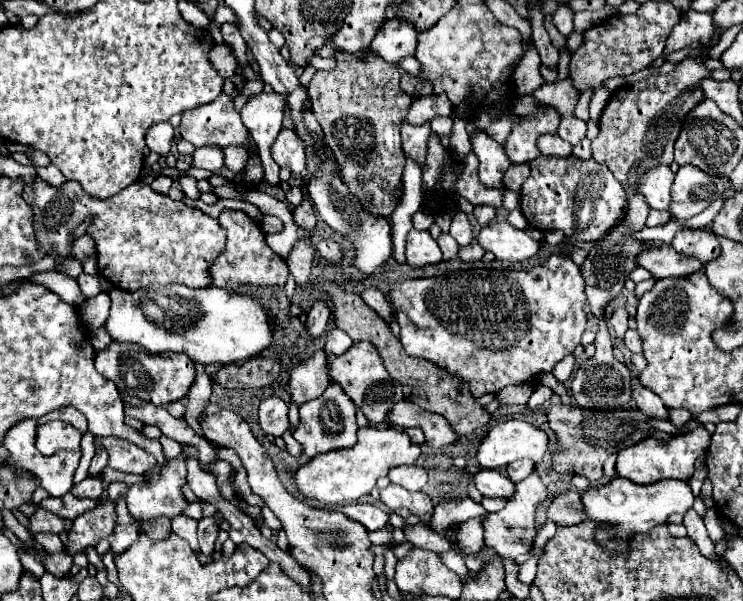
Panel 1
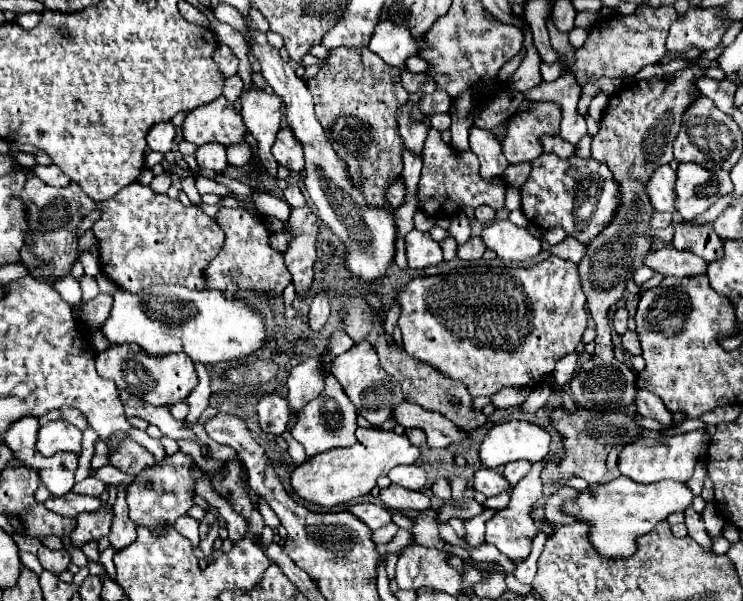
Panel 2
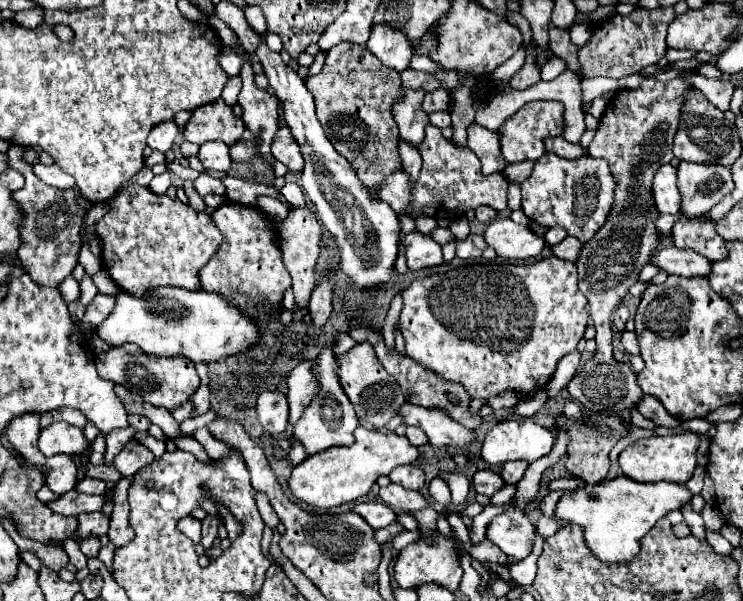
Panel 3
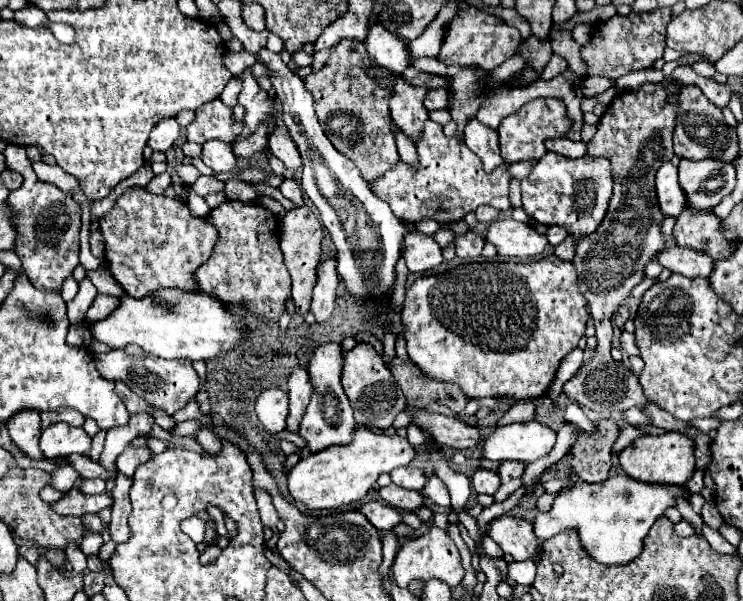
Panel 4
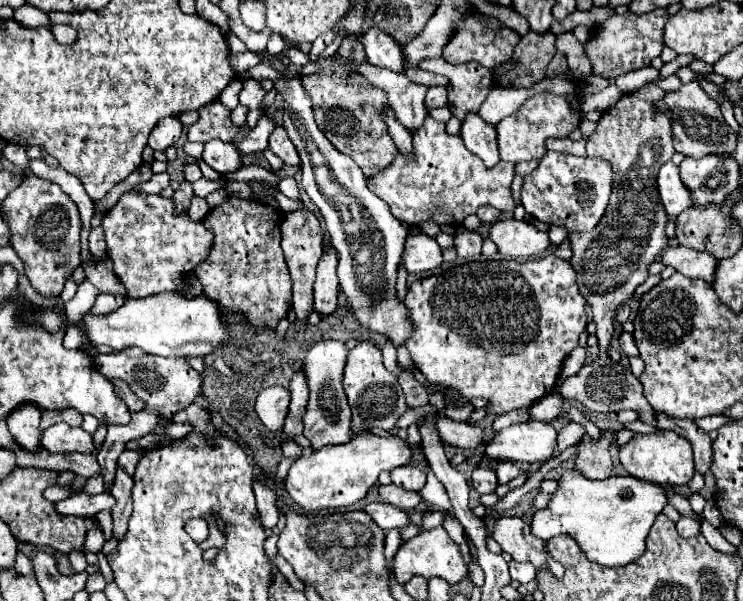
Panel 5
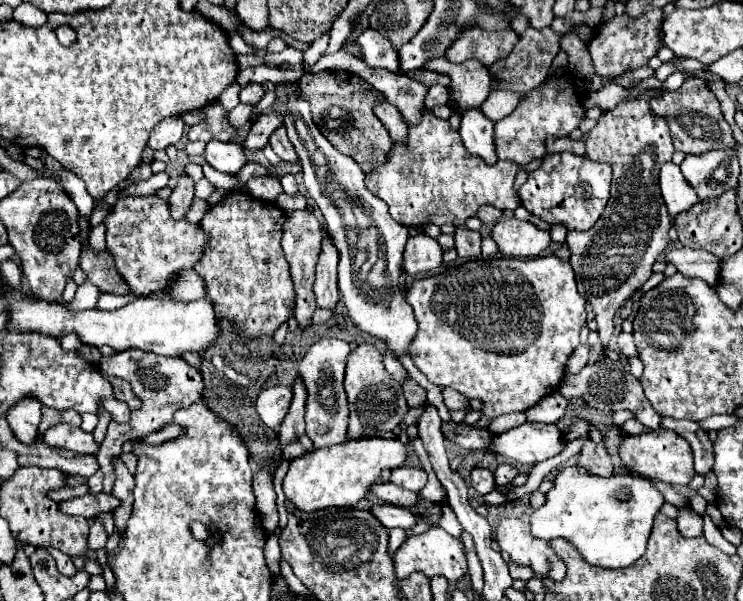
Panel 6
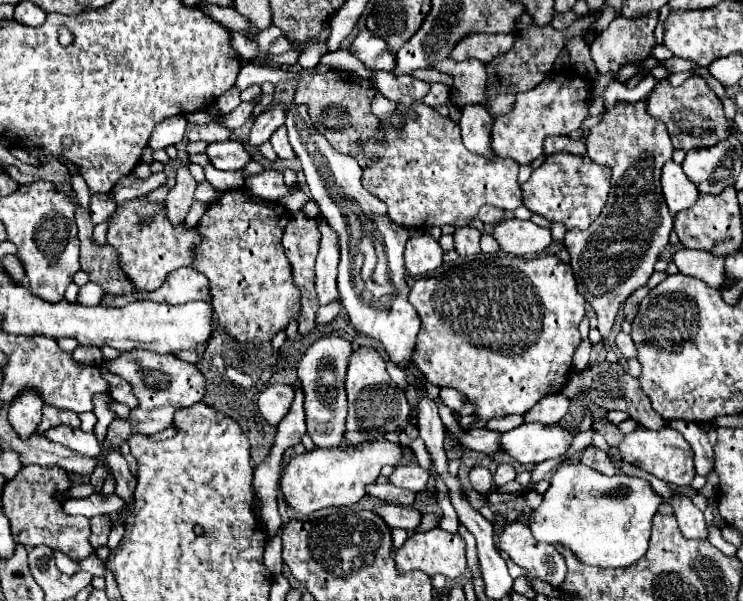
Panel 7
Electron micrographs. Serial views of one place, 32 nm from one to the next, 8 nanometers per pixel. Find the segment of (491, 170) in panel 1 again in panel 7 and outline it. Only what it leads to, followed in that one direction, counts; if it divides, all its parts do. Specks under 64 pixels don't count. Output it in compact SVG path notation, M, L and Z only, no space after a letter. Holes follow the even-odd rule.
M466 104L462 108L460 128L462 128L464 146L470 152L492 158L492 148L490 148L492 116L484 104Z

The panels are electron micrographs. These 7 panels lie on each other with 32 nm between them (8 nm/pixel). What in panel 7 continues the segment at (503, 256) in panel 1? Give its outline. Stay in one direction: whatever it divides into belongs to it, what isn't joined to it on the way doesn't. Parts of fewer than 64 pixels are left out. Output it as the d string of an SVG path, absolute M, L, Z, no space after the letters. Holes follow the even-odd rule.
M502 220L494 228L494 238L500 250L514 256L530 256L546 250L552 244L550 228L540 228L532 220Z

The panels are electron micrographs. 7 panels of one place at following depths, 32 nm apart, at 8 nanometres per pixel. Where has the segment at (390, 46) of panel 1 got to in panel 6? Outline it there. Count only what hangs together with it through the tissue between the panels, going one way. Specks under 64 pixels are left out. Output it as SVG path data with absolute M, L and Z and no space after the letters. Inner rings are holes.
M370 28L364 30L356 38L356 46L360 48L362 60L370 68L386 68L386 70L396 72L396 68L398 68L398 52L378 32L372 32Z

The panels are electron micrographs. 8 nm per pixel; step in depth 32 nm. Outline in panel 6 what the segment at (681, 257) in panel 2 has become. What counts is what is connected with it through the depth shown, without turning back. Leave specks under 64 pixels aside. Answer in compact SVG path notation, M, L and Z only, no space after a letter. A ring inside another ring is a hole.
M674 248L666 254L666 260L672 262L680 274L690 278L702 278L706 284L716 286L720 282L722 260L704 250L690 248Z

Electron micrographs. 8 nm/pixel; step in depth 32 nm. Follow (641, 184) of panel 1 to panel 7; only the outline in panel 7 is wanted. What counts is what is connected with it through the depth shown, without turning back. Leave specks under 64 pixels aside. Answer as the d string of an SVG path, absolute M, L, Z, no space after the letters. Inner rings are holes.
M668 160L662 168L662 192L672 216L690 208L698 200L696 184L684 174L682 166L674 160Z

